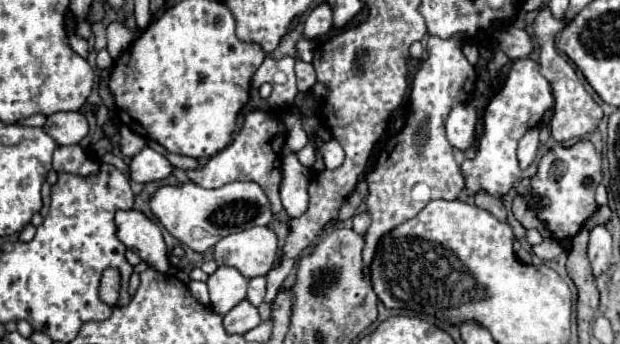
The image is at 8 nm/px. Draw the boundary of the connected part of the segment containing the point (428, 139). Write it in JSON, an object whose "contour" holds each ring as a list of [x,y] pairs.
{"contour":[[[457,34],[447,40],[439,36],[429,38],[429,56],[421,62],[413,80],[407,124],[389,140],[377,160],[377,166],[367,174],[367,212],[371,216],[371,226],[367,230],[363,248],[363,262],[367,266],[365,272],[369,272],[377,242],[383,234],[417,216],[417,212],[421,212],[429,200],[457,200],[459,192],[463,190],[463,176],[453,160],[453,146],[445,136],[445,120],[451,106],[457,102],[467,102],[475,90],[475,68],[461,52],[463,38],[465,34]]]}

